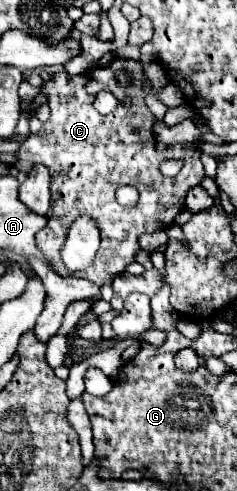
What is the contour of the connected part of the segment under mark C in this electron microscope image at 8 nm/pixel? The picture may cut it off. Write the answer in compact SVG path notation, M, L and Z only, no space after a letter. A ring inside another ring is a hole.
M114 60L110 66L104 66L104 68L90 68L88 72L84 74L78 74L78 76L70 76L68 72L56 72L52 74L50 80L44 80L42 82L42 94L46 96L48 100L48 106L50 106L50 118L42 124L40 132L36 134L30 134L26 138L26 144L20 144L18 148L18 162L16 162L16 168L20 172L24 170L30 170L32 166L36 164L44 164L48 166L50 174L56 174L54 182L52 182L52 196L60 198L60 200L80 200L80 206L84 206L84 214L92 216L98 224L101 232L101 242L98 253L95 257L94 264L88 267L84 272L70 272L61 261L58 256L58 246L50 246L50 242L56 242L56 240L50 240L50 238L56 238L60 236L58 228L64 228L64 224L56 224L56 226L50 226L48 224L45 228L40 230L36 237L36 244L42 254L52 262L52 268L58 272L61 277L67 277L69 275L79 278L86 278L94 282L98 286L104 286L104 284L112 284L114 276L126 272L126 268L136 260L136 254L142 250L140 248L140 242L138 238L142 234L152 234L156 230L166 230L170 228L170 224L174 224L174 218L184 210L184 198L186 198L186 158L190 160L190 156L194 156L198 160L198 184L202 182L204 178L204 166L200 162L200 152L196 150L188 150L190 146L184 144L182 148L180 146L170 146L166 154L158 154L156 152L156 140L154 140L154 120L156 116L150 112L150 108L146 106L144 102L144 64L140 64L140 74L136 74L136 94L134 94L134 104L130 108L124 108L122 100L126 98L126 92L122 88L118 88L116 80L114 80L114 72L122 68L122 60ZM100 90L110 90L116 98L118 98L118 108L112 112L112 114L100 114L94 110L94 98ZM182 154L182 168L176 176L164 176L160 172L160 164L164 160L170 160L174 156L180 156ZM66 178L72 178L74 186L70 186L68 192L64 192L62 184ZM120 186L134 186L140 194L136 206L128 208L128 206L120 206L116 202L116 190Z

